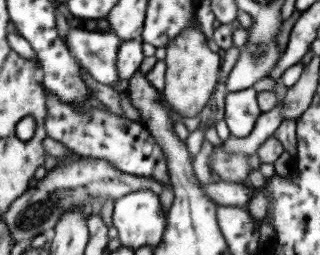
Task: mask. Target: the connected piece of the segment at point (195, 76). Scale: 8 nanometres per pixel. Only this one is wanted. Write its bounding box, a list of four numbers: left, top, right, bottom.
[163,26,222,116]

